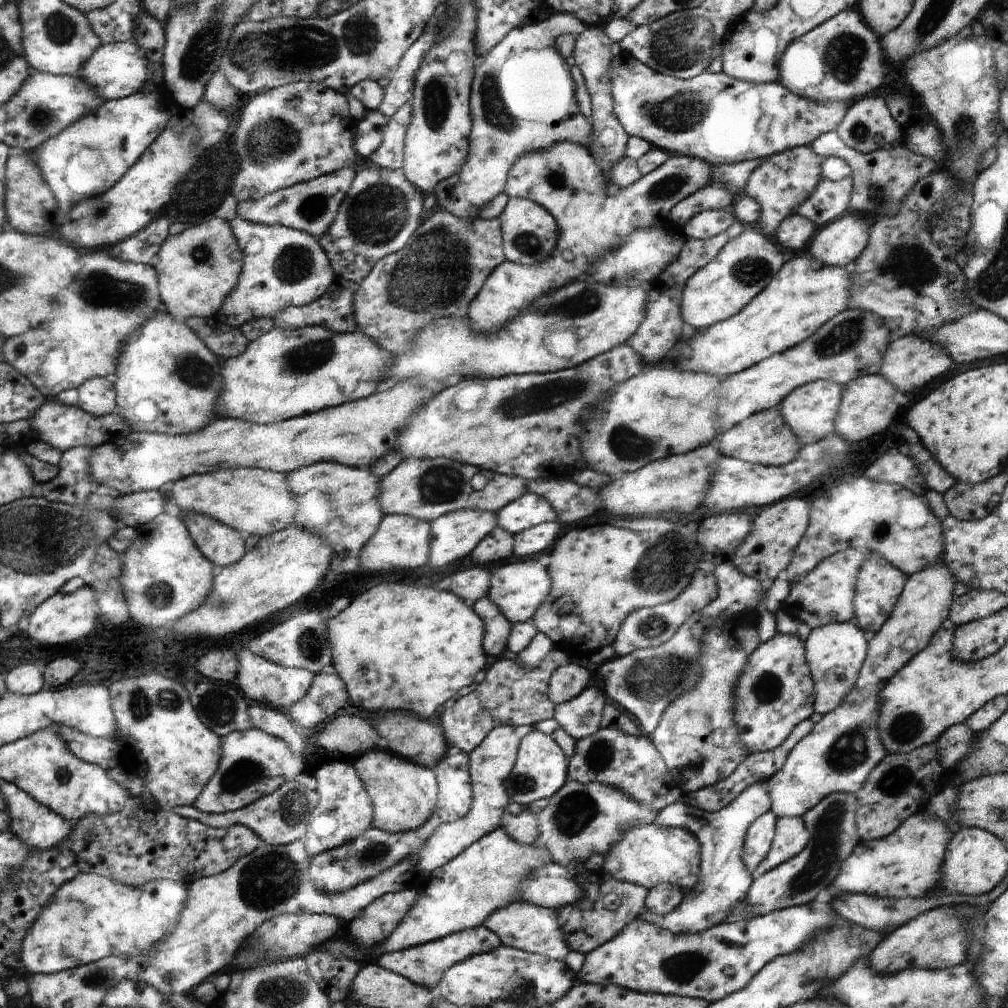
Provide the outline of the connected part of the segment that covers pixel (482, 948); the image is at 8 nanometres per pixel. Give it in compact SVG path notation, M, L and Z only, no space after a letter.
M480 926L449 935L445 939L415 946L405 951L383 954L376 963L389 972L397 973L406 977L407 980L414 981L416 985L436 988L444 974L452 966L462 963L472 956L498 950L501 945L500 938L494 932L484 926Z

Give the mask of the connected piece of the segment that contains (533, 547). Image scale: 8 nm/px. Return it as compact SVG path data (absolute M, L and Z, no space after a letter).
M558 521L541 523L513 536L513 554L524 558L546 550L558 538L561 524Z

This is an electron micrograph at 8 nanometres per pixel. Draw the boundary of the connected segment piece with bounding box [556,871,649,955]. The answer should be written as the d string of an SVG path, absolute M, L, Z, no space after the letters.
M586 872L575 875L587 895L576 905L569 905L556 909L559 928L562 929L568 949L587 955L596 948L615 938L622 930L633 922L646 907L649 890L639 885L624 883L610 877L605 872Z

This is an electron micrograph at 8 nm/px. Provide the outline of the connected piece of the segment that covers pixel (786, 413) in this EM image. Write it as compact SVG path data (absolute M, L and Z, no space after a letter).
M815 381L796 388L778 406L777 410L782 414L784 422L792 428L798 440L806 447L834 433L836 416L843 396L844 386L835 384L834 381Z

